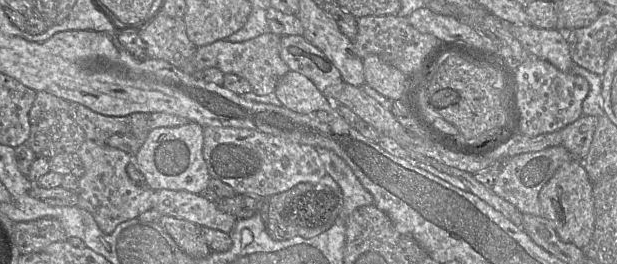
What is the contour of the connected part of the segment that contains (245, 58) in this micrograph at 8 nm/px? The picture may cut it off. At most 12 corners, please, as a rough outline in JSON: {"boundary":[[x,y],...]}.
{"boundary":[[281,36],[198,47],[180,67],[194,75],[217,68],[268,95],[290,69]]}

